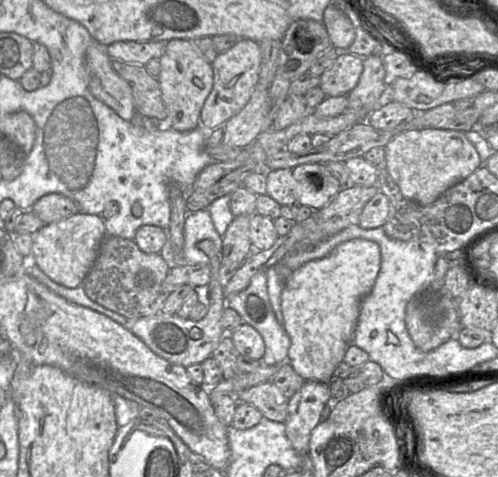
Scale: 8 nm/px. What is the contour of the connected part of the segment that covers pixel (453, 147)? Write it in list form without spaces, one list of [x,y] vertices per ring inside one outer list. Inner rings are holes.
[[[425,128],[402,132],[385,149],[386,168],[402,195],[419,205],[430,205],[452,186],[482,166],[474,145],[465,132]]]

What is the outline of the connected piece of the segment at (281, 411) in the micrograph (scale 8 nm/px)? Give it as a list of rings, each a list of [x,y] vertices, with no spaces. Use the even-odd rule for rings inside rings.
[[[270,381],[245,389],[236,396],[238,402],[254,406],[264,418],[285,423],[288,401]]]

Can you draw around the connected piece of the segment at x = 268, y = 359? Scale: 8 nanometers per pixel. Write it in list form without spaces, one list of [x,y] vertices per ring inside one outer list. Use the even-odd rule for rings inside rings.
[[[250,295],[245,303],[246,309],[251,314],[251,318],[258,321],[257,324],[250,322],[250,325],[261,335],[265,344],[265,354],[262,358],[262,364],[267,366],[281,365],[287,361],[290,347],[290,338],[284,327],[277,321],[271,307],[263,310],[263,316],[257,318],[254,312],[251,312],[250,305],[253,297]]]

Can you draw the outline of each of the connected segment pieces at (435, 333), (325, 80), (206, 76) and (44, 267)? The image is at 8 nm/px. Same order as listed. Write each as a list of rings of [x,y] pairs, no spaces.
[[[425,285],[408,302],[405,322],[415,346],[424,352],[432,351],[450,338],[455,337],[461,327],[457,300],[454,300],[447,291],[432,291]]]
[[[340,51],[332,67],[322,73],[319,88],[326,97],[347,96],[358,84],[363,71],[363,58]]]
[[[171,39],[165,43],[157,77],[162,101],[167,109],[167,124],[178,131],[190,131],[199,124],[201,109],[212,90],[214,78],[212,63],[209,63],[196,49],[193,41]]]
[[[78,212],[56,222],[43,225],[34,235],[30,261],[51,280],[67,288],[76,288],[83,282],[95,263],[100,245],[106,236],[101,215]]]

